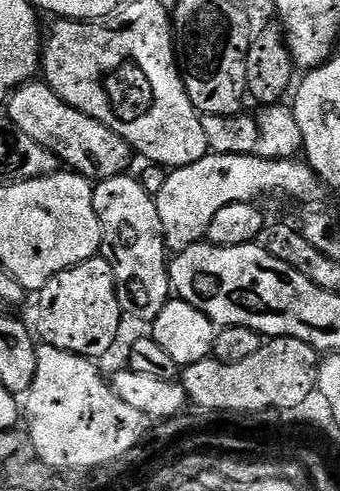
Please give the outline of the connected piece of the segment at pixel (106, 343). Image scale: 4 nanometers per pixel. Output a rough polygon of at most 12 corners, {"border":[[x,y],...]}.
{"border":[[108,258],[55,273],[39,292],[41,343],[94,361],[123,312]]}

